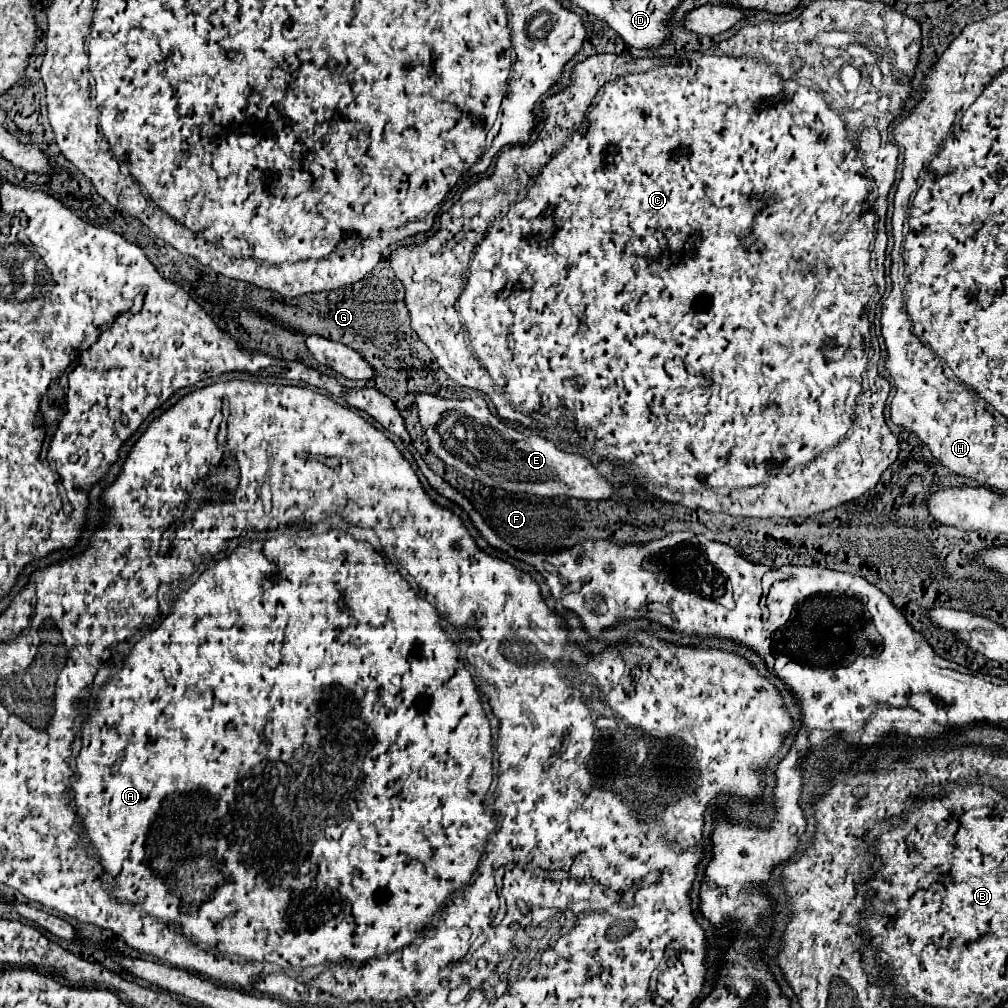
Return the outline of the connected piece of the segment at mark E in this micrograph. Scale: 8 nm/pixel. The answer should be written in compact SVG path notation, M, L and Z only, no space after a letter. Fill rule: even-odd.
M416 392L418 418L426 432L430 450L472 480L486 486L502 488L506 492L528 492L538 496L566 496L582 500L608 500L614 496L610 482L606 482L588 458L566 454L550 440L538 434L524 434L498 416L490 414L484 398L440 398Z

